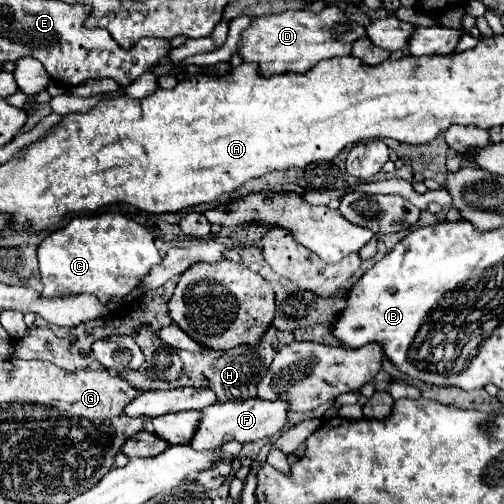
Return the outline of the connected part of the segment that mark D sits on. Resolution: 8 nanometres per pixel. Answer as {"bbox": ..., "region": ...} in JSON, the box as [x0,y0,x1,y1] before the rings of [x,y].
{"bbox":[238,6,390,76],"region":[[[326,6],[318,14],[310,10],[286,10],[282,14],[266,14],[252,20],[252,24],[242,32],[242,46],[238,48],[238,54],[244,62],[256,62],[264,76],[284,72],[304,74],[320,60],[348,56],[350,50],[352,56],[360,58],[368,66],[376,66],[390,58],[388,50],[376,48],[372,40],[362,36],[366,36],[366,28],[352,22],[338,6]]]}

